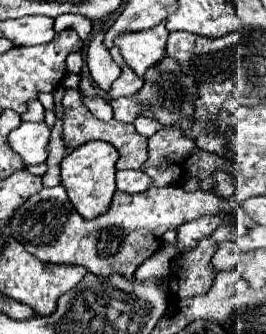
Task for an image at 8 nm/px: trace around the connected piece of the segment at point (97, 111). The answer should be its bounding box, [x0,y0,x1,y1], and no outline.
[84,97,114,121]

